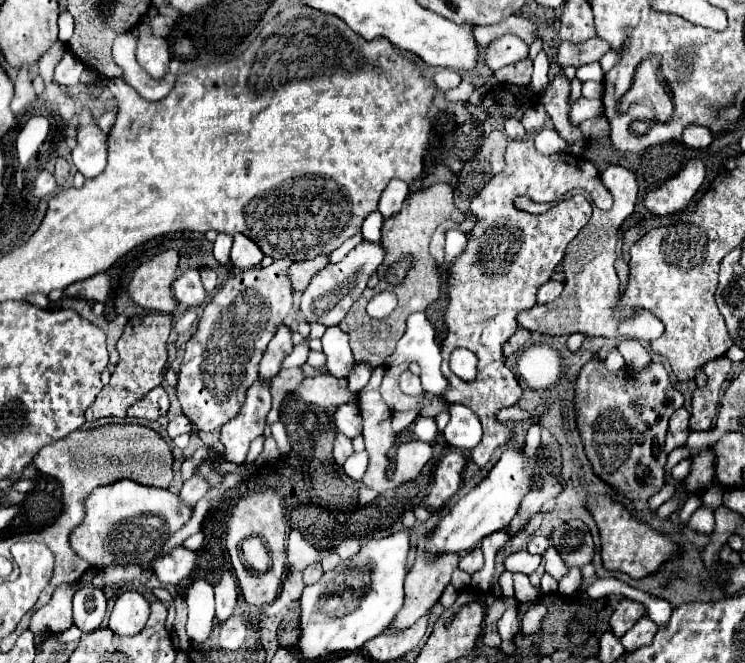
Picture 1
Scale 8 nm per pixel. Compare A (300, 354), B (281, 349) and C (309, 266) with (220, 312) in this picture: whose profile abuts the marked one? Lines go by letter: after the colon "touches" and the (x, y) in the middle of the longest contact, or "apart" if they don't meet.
A: apart
B: touches (266, 348)
C: touches (289, 276)

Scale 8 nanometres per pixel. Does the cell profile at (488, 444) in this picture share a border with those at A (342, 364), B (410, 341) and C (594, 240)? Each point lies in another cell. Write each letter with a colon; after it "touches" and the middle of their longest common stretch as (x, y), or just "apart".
A: apart
B: touches (442, 372)
C: touches (591, 213)

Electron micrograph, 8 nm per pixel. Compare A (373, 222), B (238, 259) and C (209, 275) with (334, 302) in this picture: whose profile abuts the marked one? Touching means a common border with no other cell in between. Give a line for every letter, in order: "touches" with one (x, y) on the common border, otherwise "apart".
A: touches (371, 241)
B: apart
C: apart

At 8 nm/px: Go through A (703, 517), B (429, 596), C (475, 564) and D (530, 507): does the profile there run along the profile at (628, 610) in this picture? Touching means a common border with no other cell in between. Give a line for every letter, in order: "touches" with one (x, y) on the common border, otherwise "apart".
A: apart
B: apart
C: apart
D: apart

